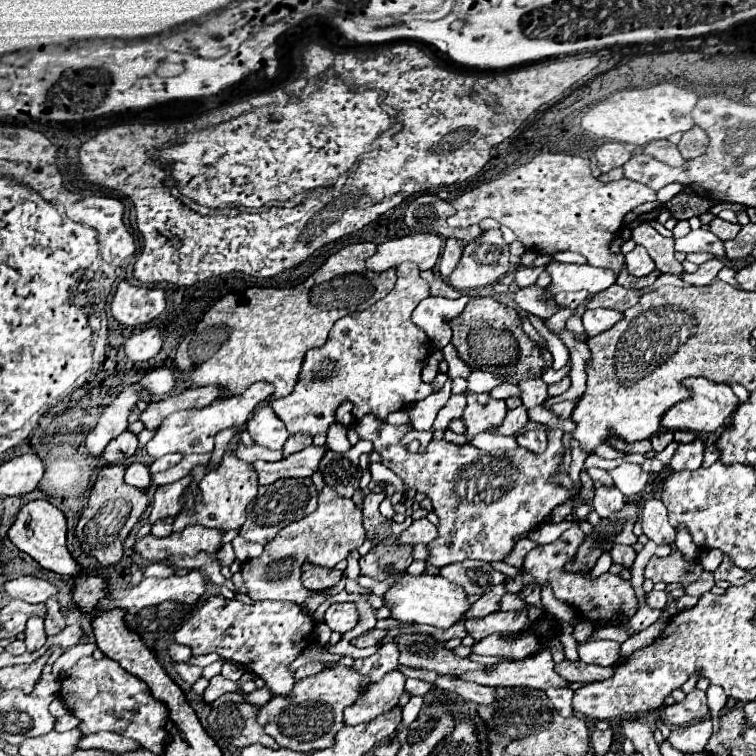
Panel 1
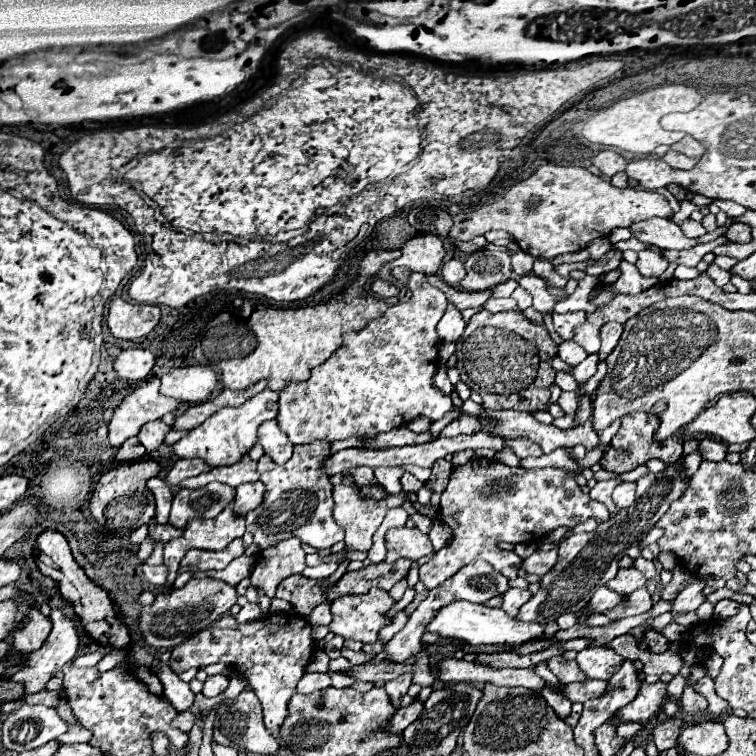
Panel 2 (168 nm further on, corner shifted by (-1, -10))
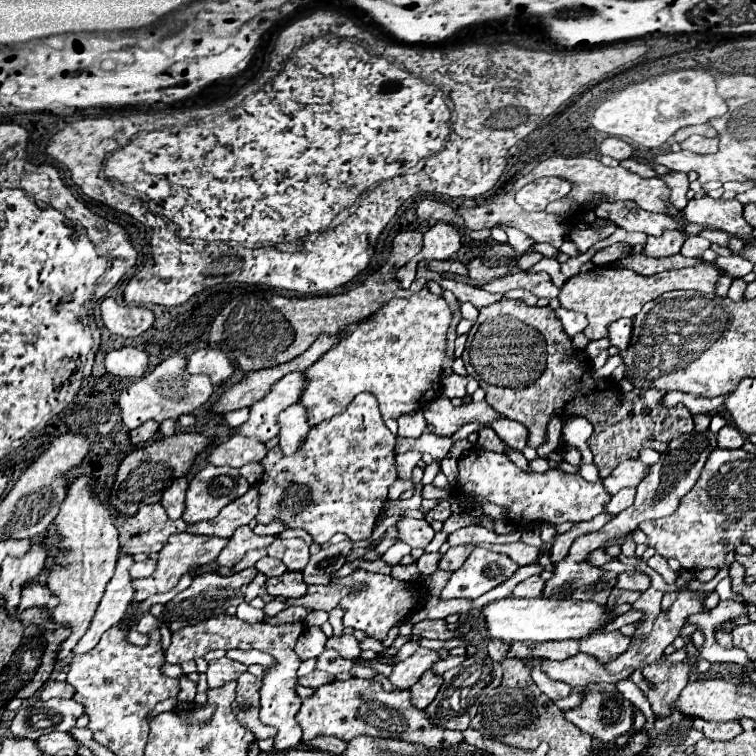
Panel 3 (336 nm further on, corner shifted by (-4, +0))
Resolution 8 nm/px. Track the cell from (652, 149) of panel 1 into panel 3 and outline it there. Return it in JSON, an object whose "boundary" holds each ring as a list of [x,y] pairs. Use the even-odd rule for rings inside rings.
{"boundary":[[[692,135],[682,143],[682,149],[694,151],[694,153],[716,153],[718,151],[718,137],[708,139],[702,135]]]}

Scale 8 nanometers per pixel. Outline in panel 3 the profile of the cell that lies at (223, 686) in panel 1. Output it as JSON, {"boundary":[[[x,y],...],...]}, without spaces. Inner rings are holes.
{"boundary":[[[222,657],[222,659],[216,659],[216,661],[210,661],[208,663],[208,687],[222,687],[224,683],[228,681],[236,681],[242,673],[246,673],[248,667],[238,663],[238,661],[232,661],[228,657]]]}

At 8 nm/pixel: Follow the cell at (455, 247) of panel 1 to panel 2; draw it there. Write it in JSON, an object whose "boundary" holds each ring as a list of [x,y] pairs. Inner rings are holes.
{"boundary":[[[451,259],[451,261],[447,261],[443,265],[441,275],[451,287],[459,287],[459,281],[465,277],[465,267],[463,267],[463,263],[459,259]]]}

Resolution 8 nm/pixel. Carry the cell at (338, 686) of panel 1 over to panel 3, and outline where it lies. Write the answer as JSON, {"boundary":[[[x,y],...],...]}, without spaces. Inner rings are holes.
{"boundary":[[[352,677],[348,681],[332,681],[318,687],[312,697],[302,701],[296,721],[302,727],[304,741],[310,741],[316,735],[332,735],[342,741],[350,741],[350,737],[356,735],[372,735],[402,739],[408,743],[422,743],[436,749],[458,745],[464,741],[464,735],[460,731],[448,731],[432,725],[426,713],[412,705],[410,691],[384,691],[378,681],[358,677]]]}

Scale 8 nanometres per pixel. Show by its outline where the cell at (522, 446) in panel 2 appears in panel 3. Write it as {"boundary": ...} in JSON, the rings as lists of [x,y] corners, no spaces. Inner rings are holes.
{"boundary":[[[500,417],[500,421],[492,421],[490,427],[498,433],[498,437],[502,441],[506,441],[510,447],[514,449],[524,449],[526,447],[526,441],[528,441],[528,429],[518,423],[518,421],[510,421],[506,417]]]}

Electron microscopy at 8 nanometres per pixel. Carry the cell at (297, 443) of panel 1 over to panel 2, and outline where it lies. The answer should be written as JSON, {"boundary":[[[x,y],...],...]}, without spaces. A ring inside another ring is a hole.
{"boundary":[[[315,441],[307,445],[295,445],[293,457],[277,465],[267,455],[259,459],[259,479],[265,483],[263,503],[247,513],[247,531],[253,533],[253,543],[261,549],[267,549],[283,539],[299,537],[303,543],[309,543],[315,549],[327,549],[337,541],[343,541],[343,529],[333,521],[331,509],[333,485],[329,477],[319,473],[319,465],[329,457],[329,443]]]}

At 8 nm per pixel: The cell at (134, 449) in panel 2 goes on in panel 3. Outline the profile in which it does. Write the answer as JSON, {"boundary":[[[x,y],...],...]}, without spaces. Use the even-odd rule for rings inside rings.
{"boundary":[[[146,421],[142,427],[132,429],[132,431],[130,431],[130,439],[132,439],[132,443],[134,443],[134,445],[140,445],[140,443],[150,441],[150,439],[156,435],[158,427],[160,427],[160,425],[158,425],[156,421]]]}

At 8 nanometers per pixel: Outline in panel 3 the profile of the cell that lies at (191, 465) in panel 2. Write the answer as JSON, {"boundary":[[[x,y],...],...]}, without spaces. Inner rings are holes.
{"boundary":[[[234,435],[228,441],[216,445],[208,457],[208,461],[212,465],[230,465],[234,469],[244,467],[246,463],[252,461],[262,461],[262,457],[266,457],[268,449],[262,441],[258,441],[256,437],[242,437],[242,435]]]}

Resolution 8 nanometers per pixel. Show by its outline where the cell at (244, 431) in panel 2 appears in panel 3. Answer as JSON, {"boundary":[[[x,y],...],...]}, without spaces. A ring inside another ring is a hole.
{"boundary":[[[290,373],[282,377],[282,381],[278,381],[262,401],[250,407],[250,419],[238,427],[238,433],[246,437],[258,437],[264,443],[276,437],[278,413],[298,403],[298,397],[302,397],[302,385],[306,385],[306,377],[302,377],[302,373]]]}

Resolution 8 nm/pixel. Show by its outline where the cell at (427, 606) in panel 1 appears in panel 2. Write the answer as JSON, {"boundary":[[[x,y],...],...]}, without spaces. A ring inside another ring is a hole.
{"boundary":[[[455,601],[455,603],[449,603],[447,607],[441,607],[435,613],[435,617],[427,623],[425,631],[437,633],[443,639],[465,641],[467,645],[473,645],[473,647],[479,647],[479,645],[523,645],[523,643],[531,641],[533,637],[541,637],[543,625],[521,623],[517,619],[511,619],[501,609],[491,609],[485,605],[467,603],[467,601]]]}

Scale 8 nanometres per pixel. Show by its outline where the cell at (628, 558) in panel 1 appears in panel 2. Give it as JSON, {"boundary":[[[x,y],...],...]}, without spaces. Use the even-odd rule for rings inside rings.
{"boundary":[[[627,567],[627,569],[619,569],[619,573],[607,583],[607,587],[611,587],[613,591],[617,591],[619,595],[629,595],[635,589],[643,587],[645,583],[647,583],[647,579],[641,575],[639,569]]]}

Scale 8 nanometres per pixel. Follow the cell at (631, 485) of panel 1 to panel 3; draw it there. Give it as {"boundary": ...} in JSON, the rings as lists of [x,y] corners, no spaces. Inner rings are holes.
{"boundary":[[[632,487],[618,491],[616,495],[612,495],[612,499],[608,501],[604,511],[610,515],[618,515],[620,511],[624,511],[626,507],[630,507],[634,503],[634,495],[636,495],[636,489],[632,489]]]}

